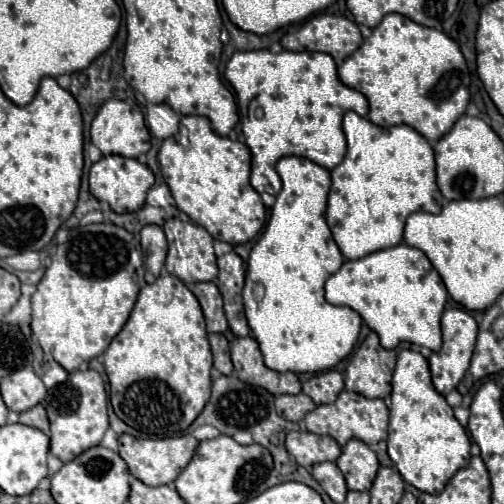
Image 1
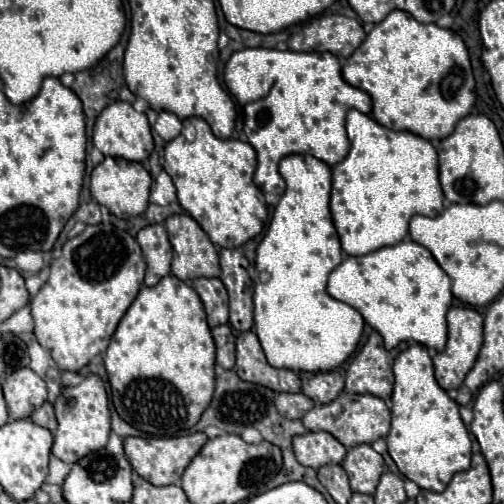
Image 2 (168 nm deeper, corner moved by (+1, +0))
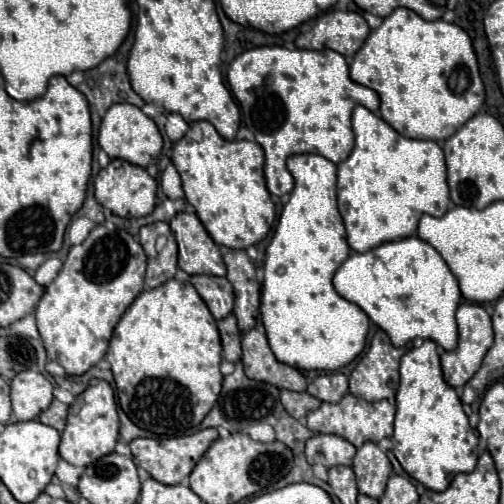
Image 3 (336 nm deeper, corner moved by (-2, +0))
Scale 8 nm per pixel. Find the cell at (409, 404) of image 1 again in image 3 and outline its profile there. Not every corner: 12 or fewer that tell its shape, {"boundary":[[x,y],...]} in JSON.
{"boundary":[[436,343],[400,359],[392,434],[432,491],[474,471],[478,437]]}

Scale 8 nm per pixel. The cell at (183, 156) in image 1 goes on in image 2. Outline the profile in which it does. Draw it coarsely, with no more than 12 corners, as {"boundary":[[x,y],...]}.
{"boundary":[[185,119],[163,169],[219,247],[267,223],[249,143]]}

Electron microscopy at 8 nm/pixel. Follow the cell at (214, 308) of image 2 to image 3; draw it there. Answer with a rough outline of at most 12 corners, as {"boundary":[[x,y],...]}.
{"boundary":[[192,275],[210,313],[224,319],[232,313],[234,291],[226,277]]}

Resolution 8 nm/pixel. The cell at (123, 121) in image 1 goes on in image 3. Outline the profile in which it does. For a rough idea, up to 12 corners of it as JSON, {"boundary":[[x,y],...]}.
{"boundary":[[112,105],[98,145],[110,159],[148,167],[162,151],[156,123]]}

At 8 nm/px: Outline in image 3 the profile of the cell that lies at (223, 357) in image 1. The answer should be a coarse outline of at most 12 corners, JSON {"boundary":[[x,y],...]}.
{"boundary":[[236,317],[218,321],[224,359],[236,363],[242,355]]}

